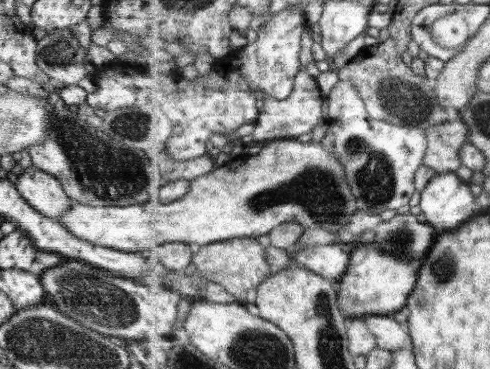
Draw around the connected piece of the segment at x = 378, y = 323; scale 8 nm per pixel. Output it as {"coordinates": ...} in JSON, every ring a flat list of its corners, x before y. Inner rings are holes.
{"coordinates":[[366,315,363,317,377,335,381,348,396,350,399,348,413,347,410,330,405,331,403,322,397,321,393,315]]}

